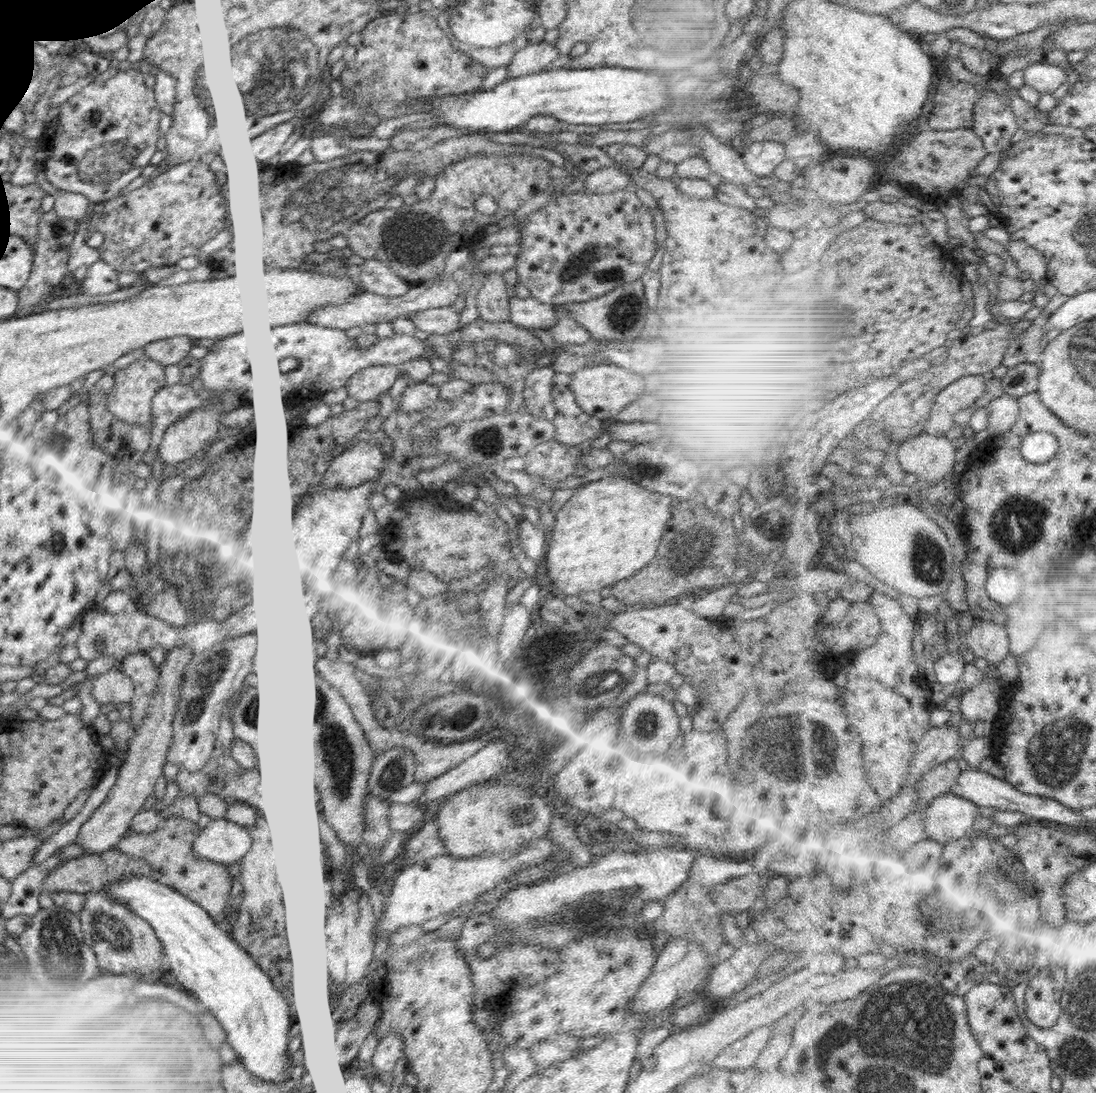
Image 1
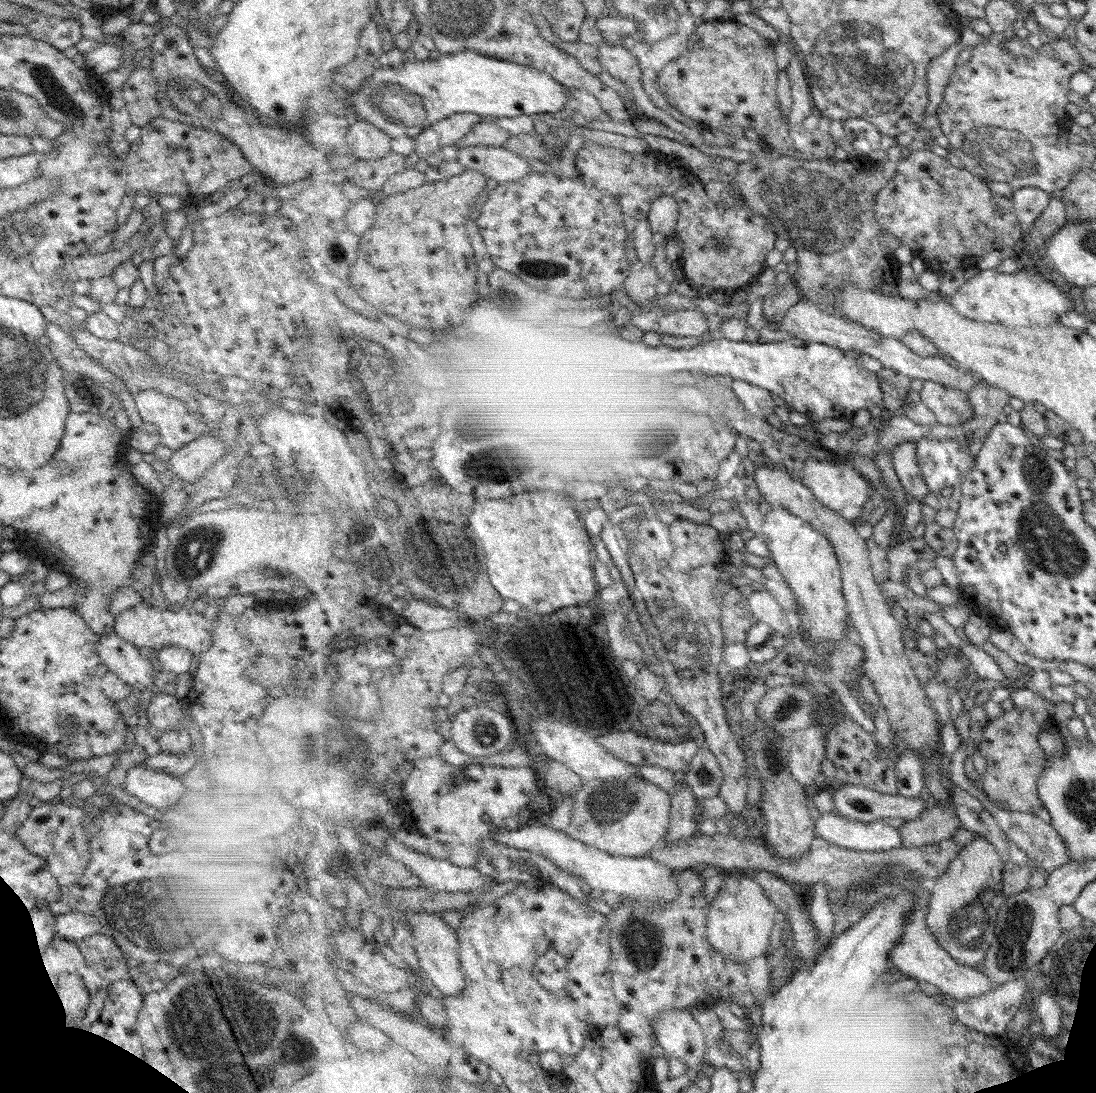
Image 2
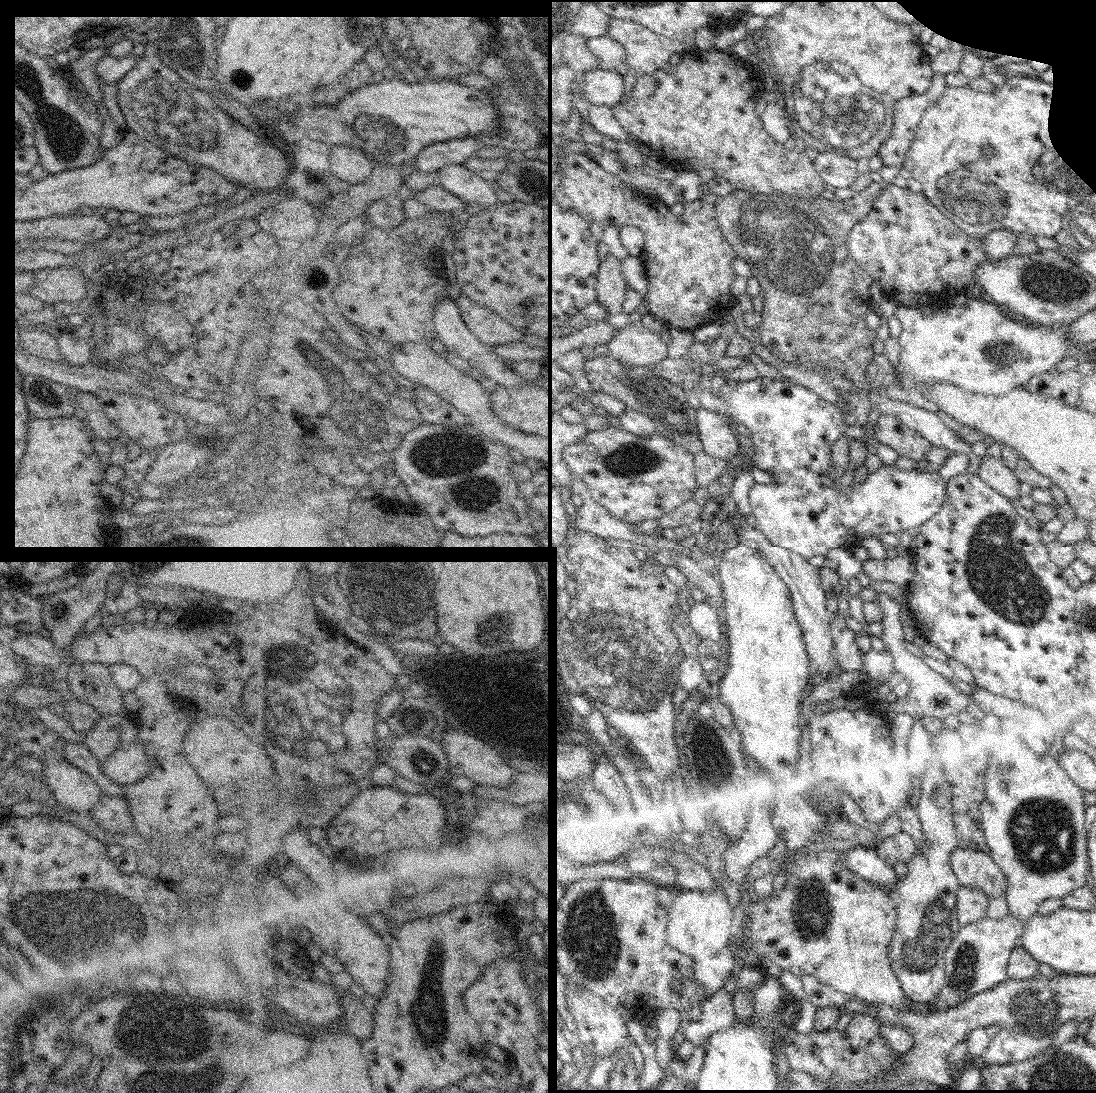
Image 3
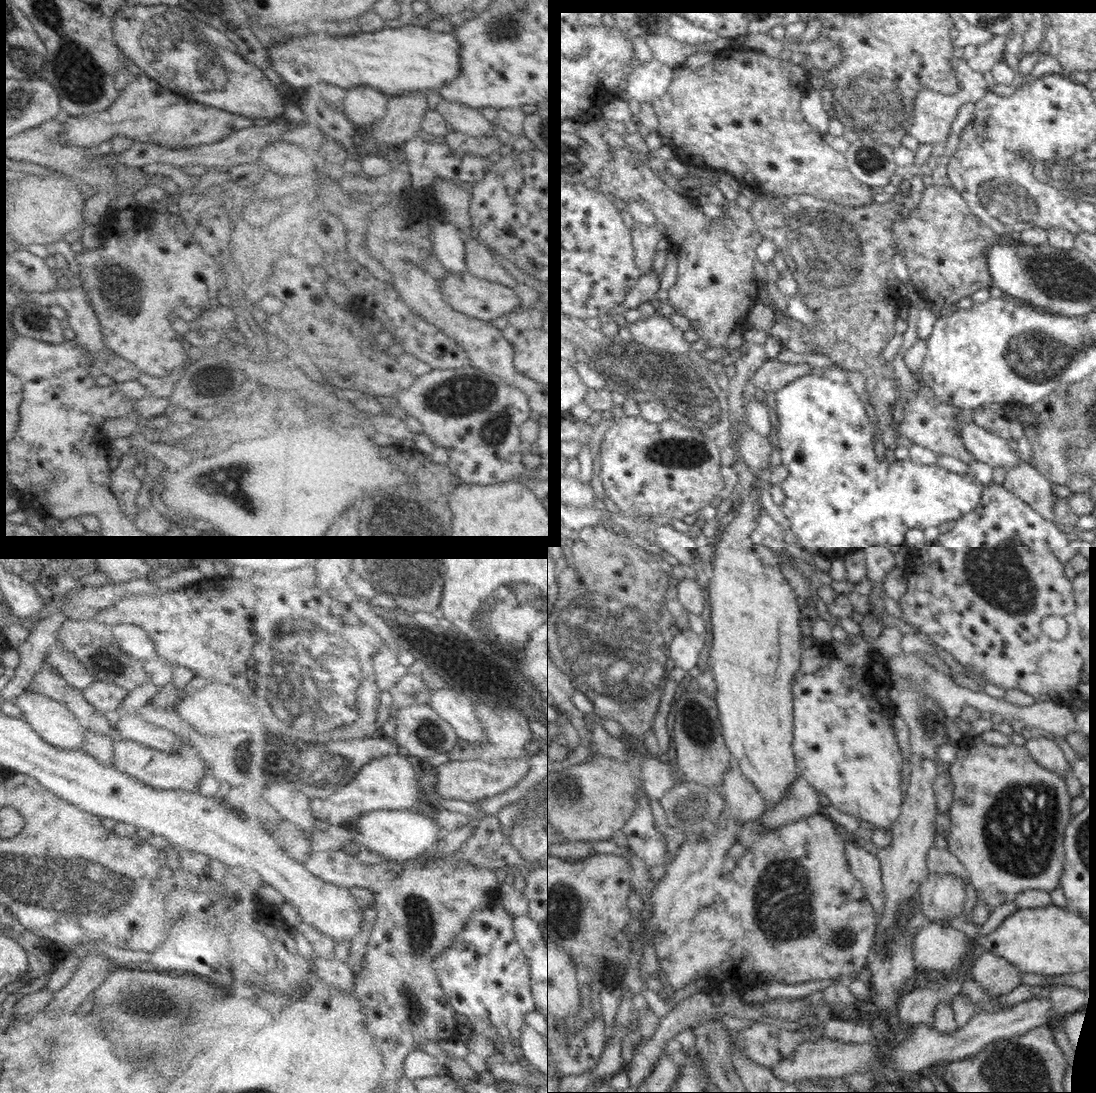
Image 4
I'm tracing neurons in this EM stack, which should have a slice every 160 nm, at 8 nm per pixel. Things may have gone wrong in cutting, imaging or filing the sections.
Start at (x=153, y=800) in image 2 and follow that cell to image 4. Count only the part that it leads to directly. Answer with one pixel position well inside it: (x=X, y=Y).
(x=50, y=719)

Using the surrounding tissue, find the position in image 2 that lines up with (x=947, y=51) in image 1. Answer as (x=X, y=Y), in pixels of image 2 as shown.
(x=191, y=33)

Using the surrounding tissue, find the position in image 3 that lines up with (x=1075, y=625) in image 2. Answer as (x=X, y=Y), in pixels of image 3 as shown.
(x=1024, y=665)

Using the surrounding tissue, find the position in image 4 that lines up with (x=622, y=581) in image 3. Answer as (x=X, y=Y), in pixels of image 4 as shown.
(x=616, y=564)

